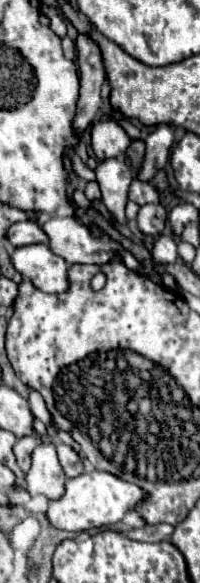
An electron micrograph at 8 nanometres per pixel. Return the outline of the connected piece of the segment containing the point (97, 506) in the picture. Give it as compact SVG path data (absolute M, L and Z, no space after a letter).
M91 470L83 472L77 478L69 478L65 482L65 494L57 500L49 500L47 520L51 522L53 528L69 532L101 528L119 522L127 510L135 508L137 502L141 502L141 498L145 498L145 492L139 486L129 484L113 474Z

